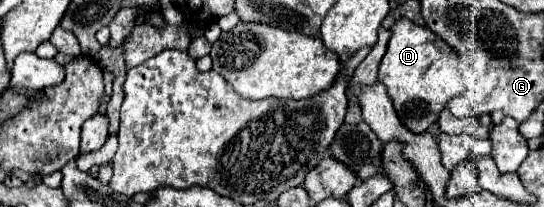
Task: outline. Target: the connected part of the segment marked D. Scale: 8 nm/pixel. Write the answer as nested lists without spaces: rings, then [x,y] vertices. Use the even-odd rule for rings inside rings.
[[[408,18],[398,20],[390,32],[388,50],[380,64],[380,82],[386,86],[388,96],[394,102],[394,110],[400,112],[398,118],[404,126],[414,134],[422,134],[436,124],[438,114],[444,110],[448,100],[464,92],[464,84],[458,74],[458,56],[430,28],[416,26]]]

